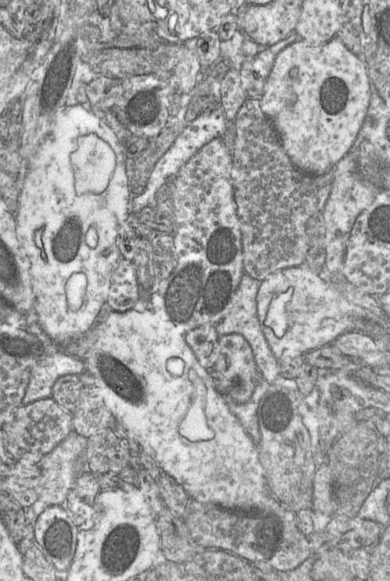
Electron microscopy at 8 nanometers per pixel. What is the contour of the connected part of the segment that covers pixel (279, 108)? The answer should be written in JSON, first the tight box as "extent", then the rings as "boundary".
{"extent":[261,38,372,173],"boundary":[[[339,38],[322,43],[300,41],[276,58],[267,79],[261,104],[293,163],[313,173],[330,173],[351,151],[365,123],[372,82],[363,59],[349,51]]]}

